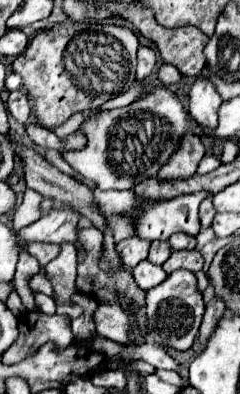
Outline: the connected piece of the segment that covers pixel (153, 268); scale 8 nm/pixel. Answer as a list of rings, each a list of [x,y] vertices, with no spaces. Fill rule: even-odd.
[[[144,260],[144,262],[140,262],[136,268],[132,268],[132,276],[134,276],[136,284],[138,284],[144,292],[148,292],[150,288],[158,286],[160,282],[164,282],[164,280],[168,278],[168,274],[162,270],[162,266],[156,266],[156,264],[148,262],[148,260]]]

